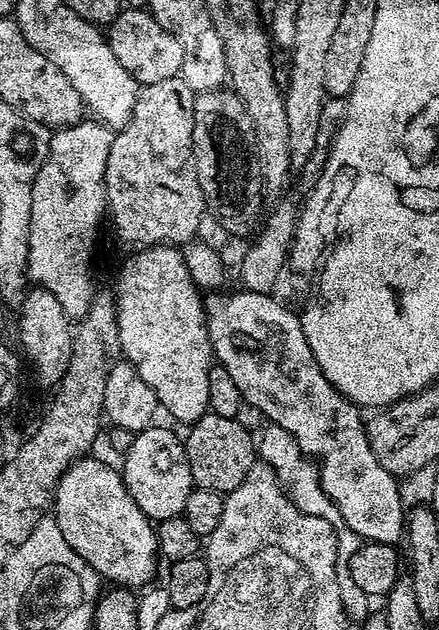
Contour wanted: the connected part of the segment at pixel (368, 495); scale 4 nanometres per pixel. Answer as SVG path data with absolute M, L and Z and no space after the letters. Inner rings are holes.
M243 288L237 291L237 294L212 292L203 299L215 361L230 372L234 384L238 384L238 392L249 407L252 405L258 413L265 414L271 425L286 428L286 432L294 436L300 451L309 459L324 462L324 466L319 467L322 488L342 516L344 525L355 532L357 539L399 543L406 530L406 506L401 499L401 485L396 476L382 468L371 451L365 430L366 418L360 415L363 414L361 407L342 396L342 392L326 380L322 368L318 368L318 360L314 360L314 352L310 352L310 344L306 344L306 332L302 332L300 316L295 309L287 310L272 294Z

